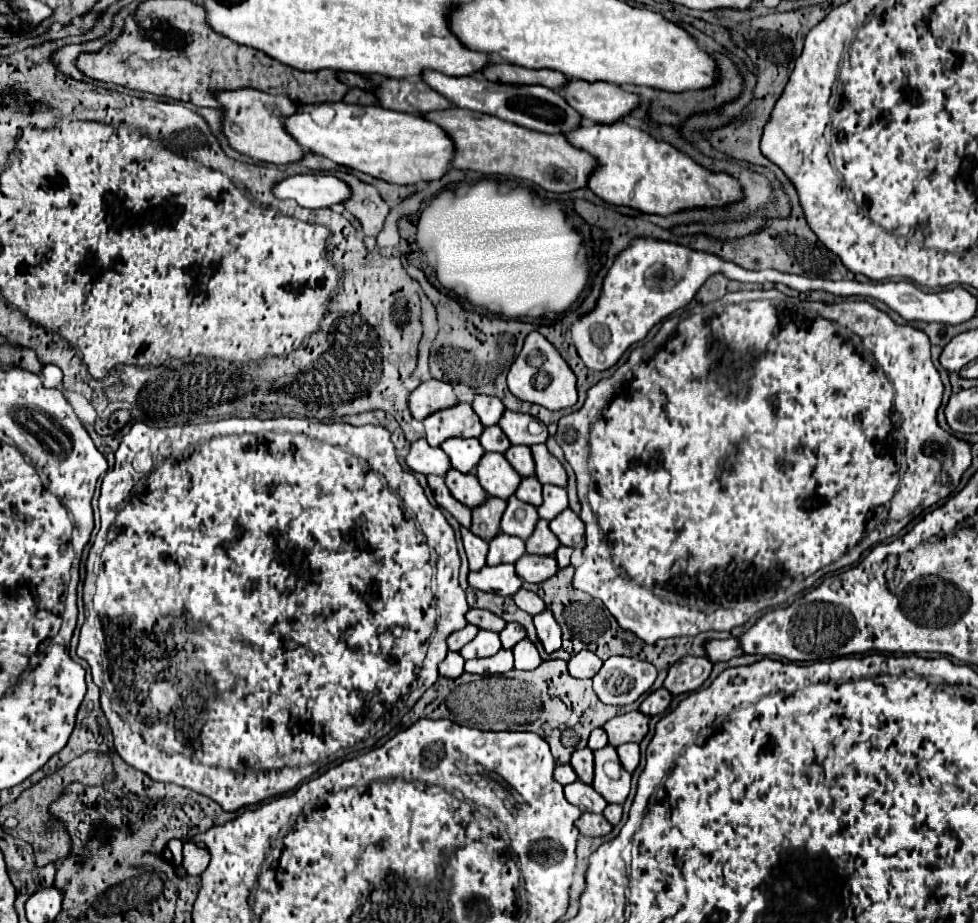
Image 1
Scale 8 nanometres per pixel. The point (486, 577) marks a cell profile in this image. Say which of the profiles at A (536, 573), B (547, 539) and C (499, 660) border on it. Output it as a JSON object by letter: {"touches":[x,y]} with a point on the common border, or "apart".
{"A":{"touches":[518,575]},"B":"apart","C":"apart"}

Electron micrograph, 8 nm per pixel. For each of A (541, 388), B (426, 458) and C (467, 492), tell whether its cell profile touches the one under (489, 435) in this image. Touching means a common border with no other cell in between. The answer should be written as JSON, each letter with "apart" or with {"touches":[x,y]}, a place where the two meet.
{"A":"apart","B":"apart","C":"apart"}

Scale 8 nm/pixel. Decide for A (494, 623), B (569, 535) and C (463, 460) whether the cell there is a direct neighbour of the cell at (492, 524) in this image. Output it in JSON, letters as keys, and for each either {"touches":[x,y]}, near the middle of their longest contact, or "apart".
{"A":"apart","B":"apart","C":"apart"}

